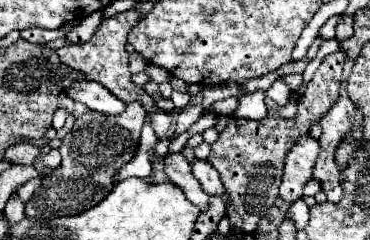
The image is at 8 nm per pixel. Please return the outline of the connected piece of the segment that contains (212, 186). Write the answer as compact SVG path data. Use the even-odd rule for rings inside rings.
M194 160L192 162L192 174L198 178L198 182L202 184L202 190L206 194L220 196L226 202L226 206L230 206L230 196L226 196L222 184L220 184L218 172L206 160Z

